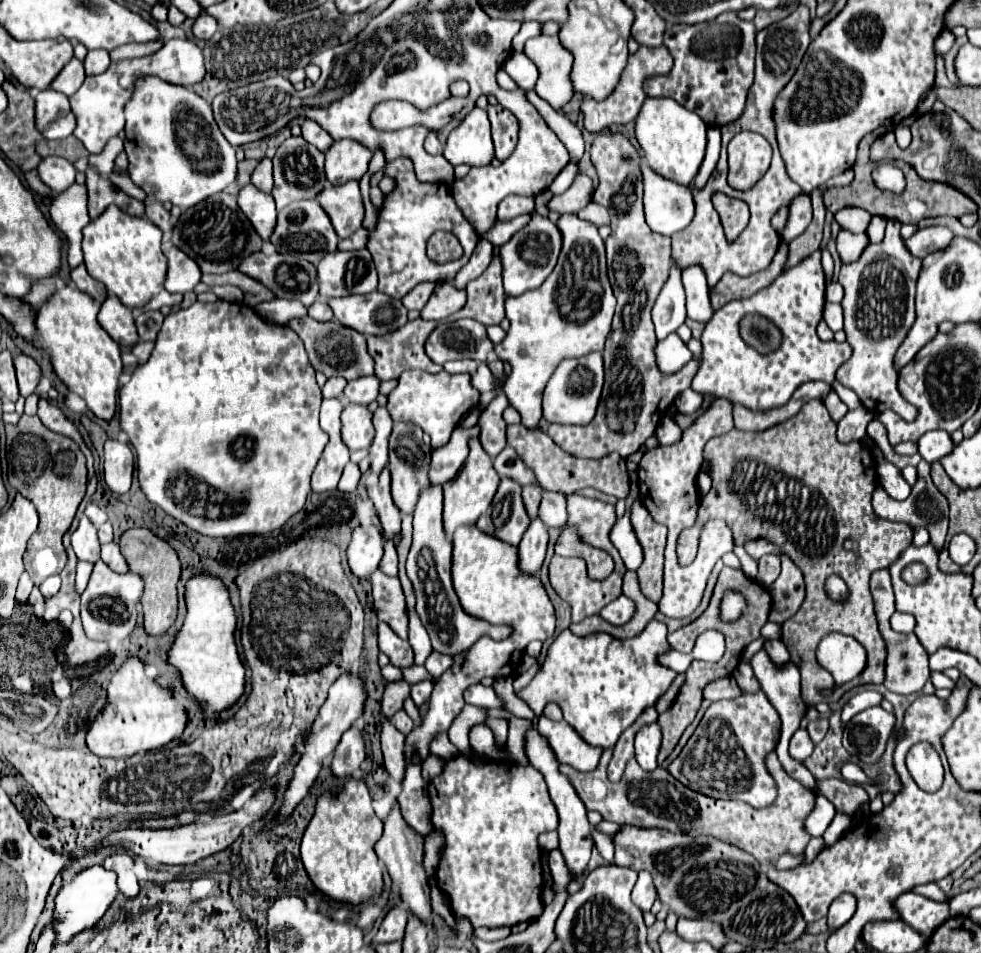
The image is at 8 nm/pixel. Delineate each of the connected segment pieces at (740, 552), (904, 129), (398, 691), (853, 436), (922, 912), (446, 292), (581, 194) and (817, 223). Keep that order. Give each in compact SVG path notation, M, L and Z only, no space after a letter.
M735 547L733 553L739 557L739 561L741 561L741 569L743 569L745 577L751 579L751 581L755 581L755 579L757 579L757 561L755 561L743 547Z
M897 125L897 127L893 129L893 133L895 133L897 145L899 145L901 149L905 149L905 147L911 143L911 131L909 131L907 125Z
M389 681L385 683L383 699L381 699L381 711L383 715L391 717L395 711L403 707L403 699L409 695L409 683L407 681Z
M857 407L853 411L849 411L839 423L837 423L837 439L841 443L851 443L851 441L861 441L865 437L865 429L867 423L871 421L871 413L867 413L867 409Z
M905 893L903 897L895 899L895 909L899 909L899 919L926 937L949 919L949 903L947 901L933 901L923 895Z
M439 283L429 297L427 305L421 311L423 319L435 319L441 321L453 313L457 313L463 307L465 301L465 289L455 289L453 283Z
M579 173L579 177L575 177L575 181L571 183L571 189L567 189L559 197L553 197L547 203L547 207L549 211L557 211L557 213L577 213L587 205L587 201L591 201L593 191L595 187L591 177L585 173Z
M815 189L811 193L813 199L813 221L811 225L805 229L803 235L799 235L797 239L793 239L789 243L789 255L787 255L787 265L785 269L797 265L799 261L803 261L807 255L811 255L813 251L819 249L821 237L823 237L823 221L825 221L825 205L821 201L821 193L819 189Z

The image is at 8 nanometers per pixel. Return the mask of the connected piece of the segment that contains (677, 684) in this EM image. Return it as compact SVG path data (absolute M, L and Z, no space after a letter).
M680 673L680 675L674 679L671 687L656 701L655 709L659 714L666 711L672 705L684 681L685 674Z

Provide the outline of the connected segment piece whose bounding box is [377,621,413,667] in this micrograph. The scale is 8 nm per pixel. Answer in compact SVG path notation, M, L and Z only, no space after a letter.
M379 621L377 625L377 639L379 639L379 651L383 651L395 667L407 667L413 663L411 645L399 639L397 633L383 621Z

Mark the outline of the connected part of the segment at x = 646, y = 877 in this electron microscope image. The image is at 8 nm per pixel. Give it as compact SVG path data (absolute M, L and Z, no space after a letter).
M639 871L639 879L633 887L633 893L631 893L631 899L635 901L635 905L647 913L651 909L651 905L655 903L657 899L657 893L655 893L655 887L653 887L653 881L651 881L651 875L647 871Z

